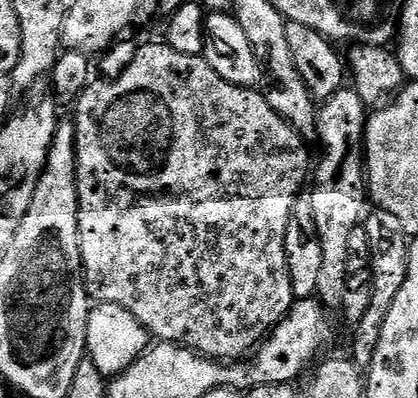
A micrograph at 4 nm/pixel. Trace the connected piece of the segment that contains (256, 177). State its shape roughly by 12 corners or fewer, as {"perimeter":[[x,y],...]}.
{"perimeter":[[203,55],[74,104],[96,303],[240,361],[309,144]]}

